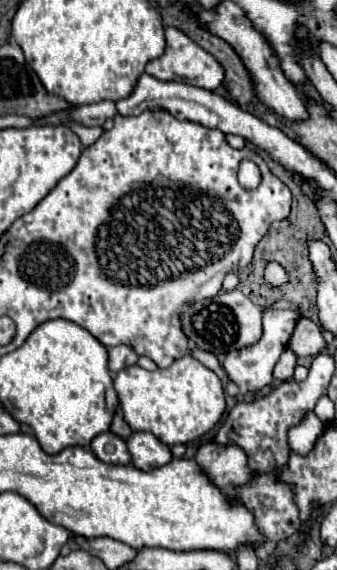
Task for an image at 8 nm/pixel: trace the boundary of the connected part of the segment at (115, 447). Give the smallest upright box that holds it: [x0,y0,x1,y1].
[90,431,130,465]

